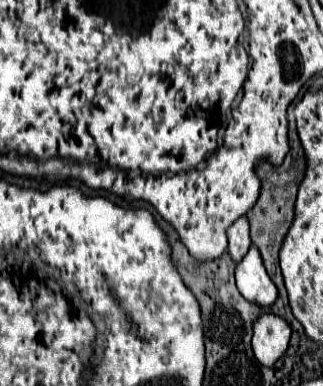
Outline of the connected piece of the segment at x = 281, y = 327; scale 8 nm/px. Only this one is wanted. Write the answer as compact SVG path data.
M271 311L257 317L257 321L253 321L253 339L251 339L257 361L267 367L273 365L287 351L289 337L291 327L283 317Z

